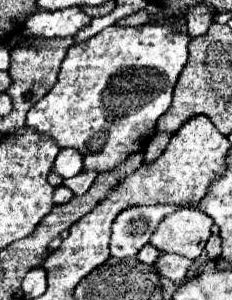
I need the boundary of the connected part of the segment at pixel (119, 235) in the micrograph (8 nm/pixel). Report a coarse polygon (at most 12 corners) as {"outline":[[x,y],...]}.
{"outline":[[131,206],[111,228],[111,256],[135,256],[183,206]]}

